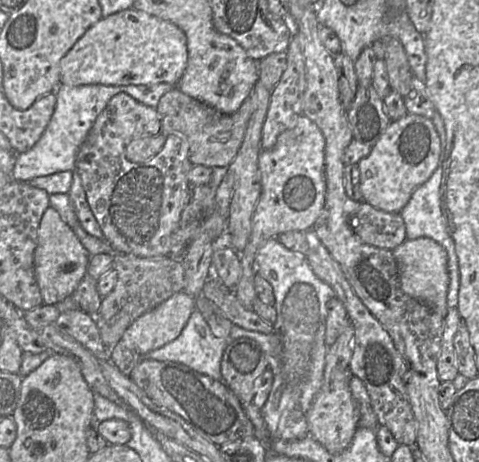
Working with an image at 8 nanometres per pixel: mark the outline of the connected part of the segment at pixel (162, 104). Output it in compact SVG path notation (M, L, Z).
M173 88L160 98L156 110L161 119L163 132L186 136L189 144L189 160L192 165L204 165L210 168L228 167L244 140L253 113L253 102L252 97L249 96L235 113L224 114L182 93L178 88Z

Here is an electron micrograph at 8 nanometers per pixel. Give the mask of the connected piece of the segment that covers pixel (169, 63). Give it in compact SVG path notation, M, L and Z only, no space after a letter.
M133 7L101 18L60 61L59 85L177 85L188 62L187 38L175 24Z

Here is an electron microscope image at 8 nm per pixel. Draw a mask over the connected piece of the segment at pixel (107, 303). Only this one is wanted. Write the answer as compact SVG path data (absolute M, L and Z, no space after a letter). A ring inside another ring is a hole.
M112 253L112 255L117 282L113 290L103 297L96 315L102 342L109 350L120 341L124 332L136 319L174 294L184 291L185 287L185 269L181 258L171 256L146 258L120 253Z

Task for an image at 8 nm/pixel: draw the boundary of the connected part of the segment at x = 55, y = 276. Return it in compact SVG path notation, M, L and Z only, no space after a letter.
M49 206L44 212L38 229L38 243L34 253L34 270L44 305L53 305L73 295L87 273L92 256L83 247L73 230Z

